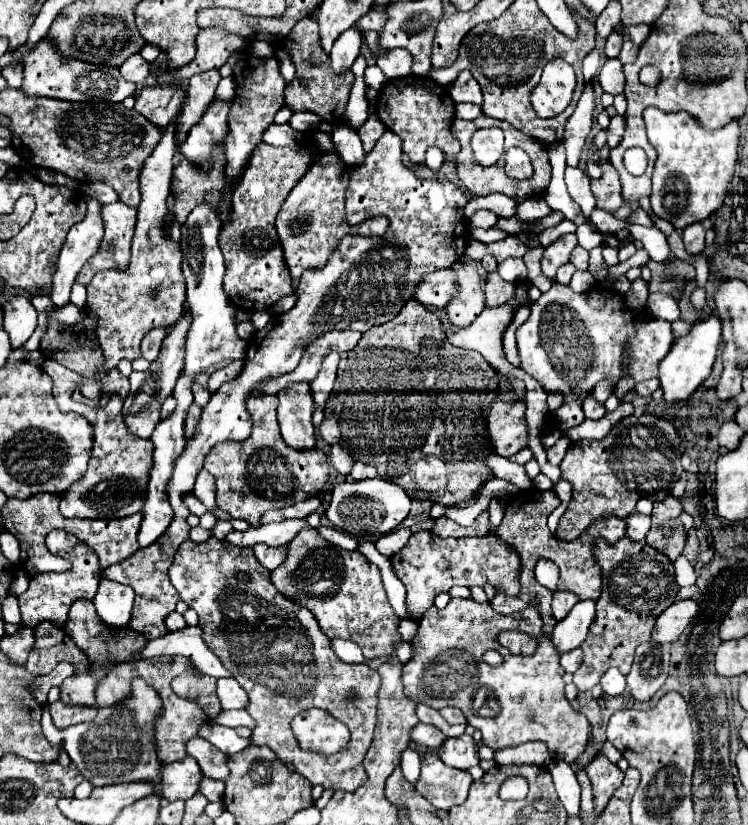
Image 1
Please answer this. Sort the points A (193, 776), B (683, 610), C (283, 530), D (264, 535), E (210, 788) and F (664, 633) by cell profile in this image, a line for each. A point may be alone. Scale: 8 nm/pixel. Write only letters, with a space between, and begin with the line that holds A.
A
B F
C D
E

